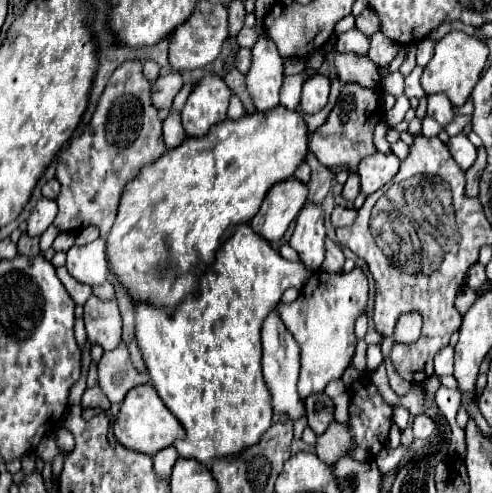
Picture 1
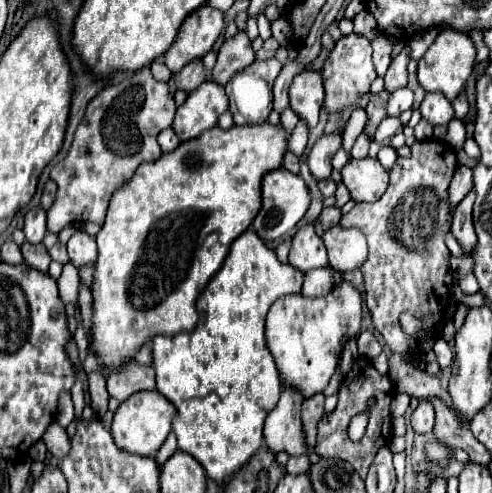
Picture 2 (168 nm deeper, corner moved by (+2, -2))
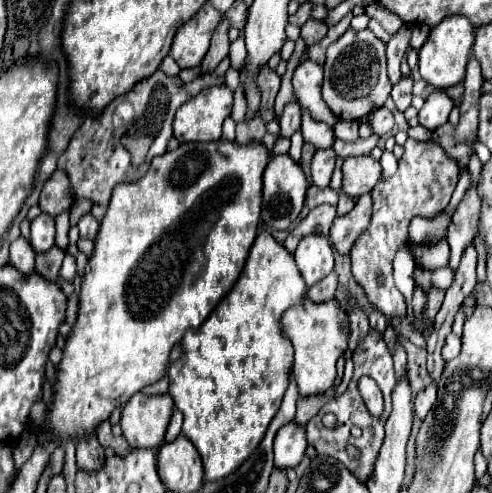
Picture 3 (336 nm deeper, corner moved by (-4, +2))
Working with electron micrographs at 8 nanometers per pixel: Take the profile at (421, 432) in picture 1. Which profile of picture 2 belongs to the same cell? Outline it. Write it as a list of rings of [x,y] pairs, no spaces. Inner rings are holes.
[[[421,400],[417,404],[417,408],[411,414],[411,426],[417,434],[431,434],[433,432],[433,424],[435,424],[435,412],[433,412],[433,404],[427,400]]]

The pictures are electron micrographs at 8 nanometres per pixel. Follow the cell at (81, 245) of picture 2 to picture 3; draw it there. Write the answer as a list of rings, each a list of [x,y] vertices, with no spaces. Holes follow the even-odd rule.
[[[85,214],[85,216],[79,220],[77,226],[79,226],[81,238],[87,238],[87,240],[95,240],[95,238],[97,238],[99,224],[97,224],[97,220],[95,220],[91,214]]]

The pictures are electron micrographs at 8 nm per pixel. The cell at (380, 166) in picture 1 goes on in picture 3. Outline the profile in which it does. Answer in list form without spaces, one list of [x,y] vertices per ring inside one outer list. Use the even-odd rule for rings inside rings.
[[[351,156],[343,162],[343,192],[359,198],[381,180],[381,164],[371,156]]]

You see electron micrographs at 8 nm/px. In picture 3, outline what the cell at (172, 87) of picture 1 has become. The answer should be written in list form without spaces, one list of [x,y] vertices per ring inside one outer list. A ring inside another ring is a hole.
[[[223,20],[223,24],[219,24],[219,28],[213,32],[211,38],[211,48],[207,52],[207,56],[201,62],[201,72],[209,74],[229,52],[229,40],[227,40],[227,30],[229,30],[229,20]]]

